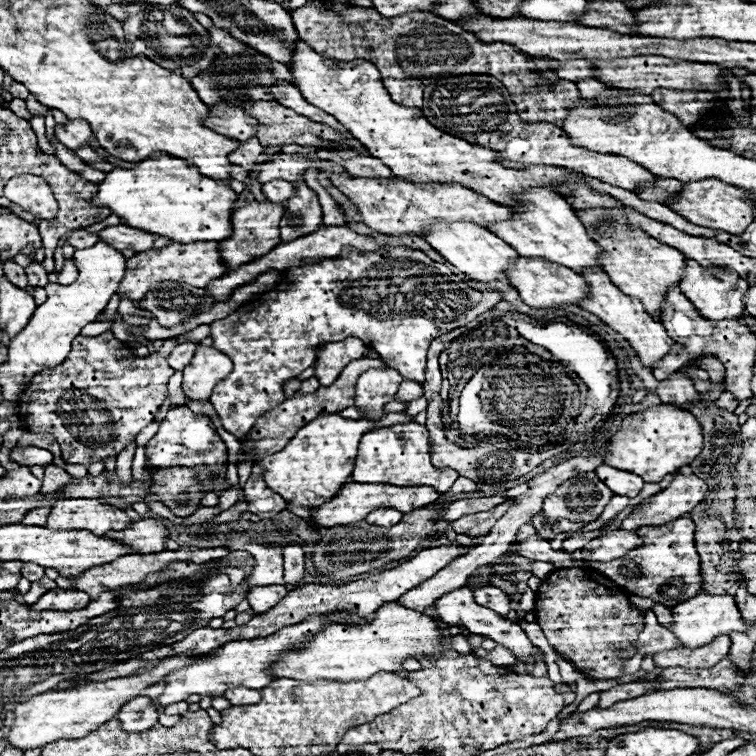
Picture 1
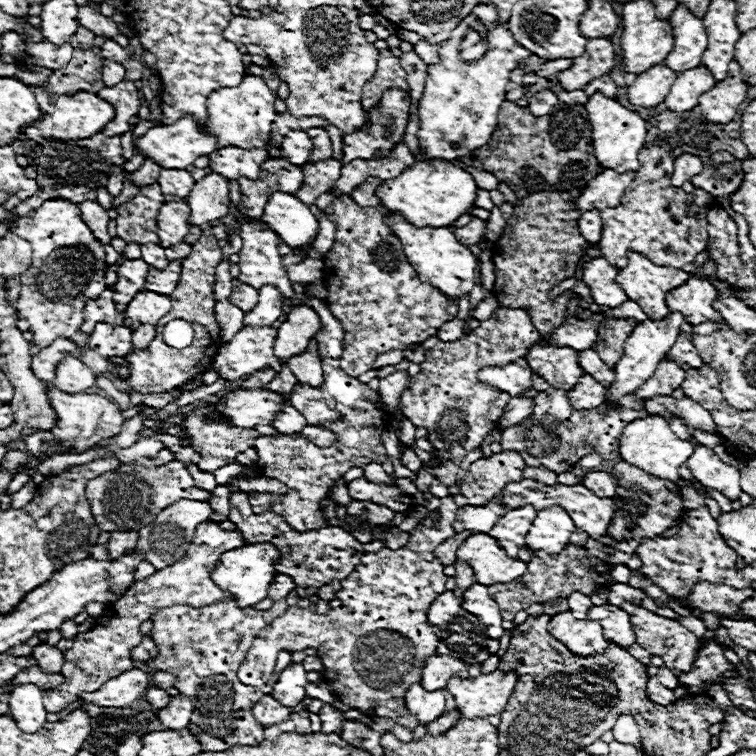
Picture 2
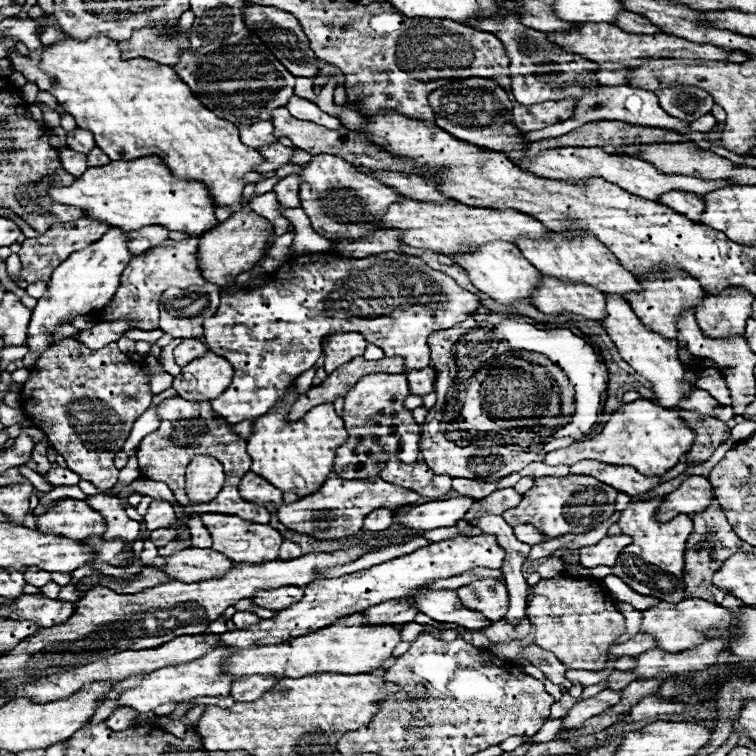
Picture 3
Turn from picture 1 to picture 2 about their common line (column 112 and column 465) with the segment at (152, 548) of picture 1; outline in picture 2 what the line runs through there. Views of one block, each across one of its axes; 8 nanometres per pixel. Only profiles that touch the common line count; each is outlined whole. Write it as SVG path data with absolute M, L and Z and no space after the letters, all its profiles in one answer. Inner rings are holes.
M470 530L460 532L460 534L454 534L452 538L448 538L446 542L442 542L442 544L436 548L436 556L442 558L442 564L444 564L444 566L456 562L456 550L460 548L460 544L462 544L468 536L472 536Z

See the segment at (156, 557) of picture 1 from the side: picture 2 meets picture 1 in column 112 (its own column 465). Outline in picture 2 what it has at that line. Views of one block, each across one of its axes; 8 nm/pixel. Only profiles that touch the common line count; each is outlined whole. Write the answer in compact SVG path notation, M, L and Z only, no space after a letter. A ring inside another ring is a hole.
M458 560L454 566L456 566L456 576L454 576L456 578L456 592L464 592L472 584L476 584L474 582L474 574L472 574L468 562L460 562Z

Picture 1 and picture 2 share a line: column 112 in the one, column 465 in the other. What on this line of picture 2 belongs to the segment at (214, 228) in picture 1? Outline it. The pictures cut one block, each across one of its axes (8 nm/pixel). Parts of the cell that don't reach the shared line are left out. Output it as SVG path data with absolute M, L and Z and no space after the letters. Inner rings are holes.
M432 158L424 162L414 162L414 166L410 166L410 170L404 170L398 178L384 182L378 188L378 198L382 198L382 204L386 208L398 210L418 228L442 228L452 226L462 214L466 214L474 206L476 190L478 188L472 174L448 160Z

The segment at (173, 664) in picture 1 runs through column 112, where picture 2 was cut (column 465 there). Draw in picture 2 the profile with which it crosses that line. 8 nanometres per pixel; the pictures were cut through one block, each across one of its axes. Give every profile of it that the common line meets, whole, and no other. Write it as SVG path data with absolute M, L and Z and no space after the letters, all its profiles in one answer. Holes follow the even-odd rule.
M494 670L478 678L450 678L448 692L456 698L456 708L464 718L484 718L500 714L518 682L516 672Z

